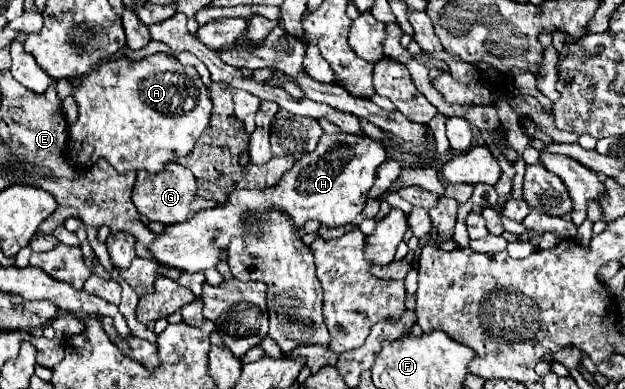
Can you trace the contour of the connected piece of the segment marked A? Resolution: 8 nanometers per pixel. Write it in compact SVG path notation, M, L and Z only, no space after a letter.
M154 54L152 60L130 60L118 58L94 68L82 84L74 90L78 102L78 120L70 124L70 140L80 144L90 144L98 158L108 160L118 172L146 170L150 174L162 172L170 160L186 156L204 128L210 122L212 102L208 98L208 88L202 84L198 72L190 66L182 66L166 54Z

